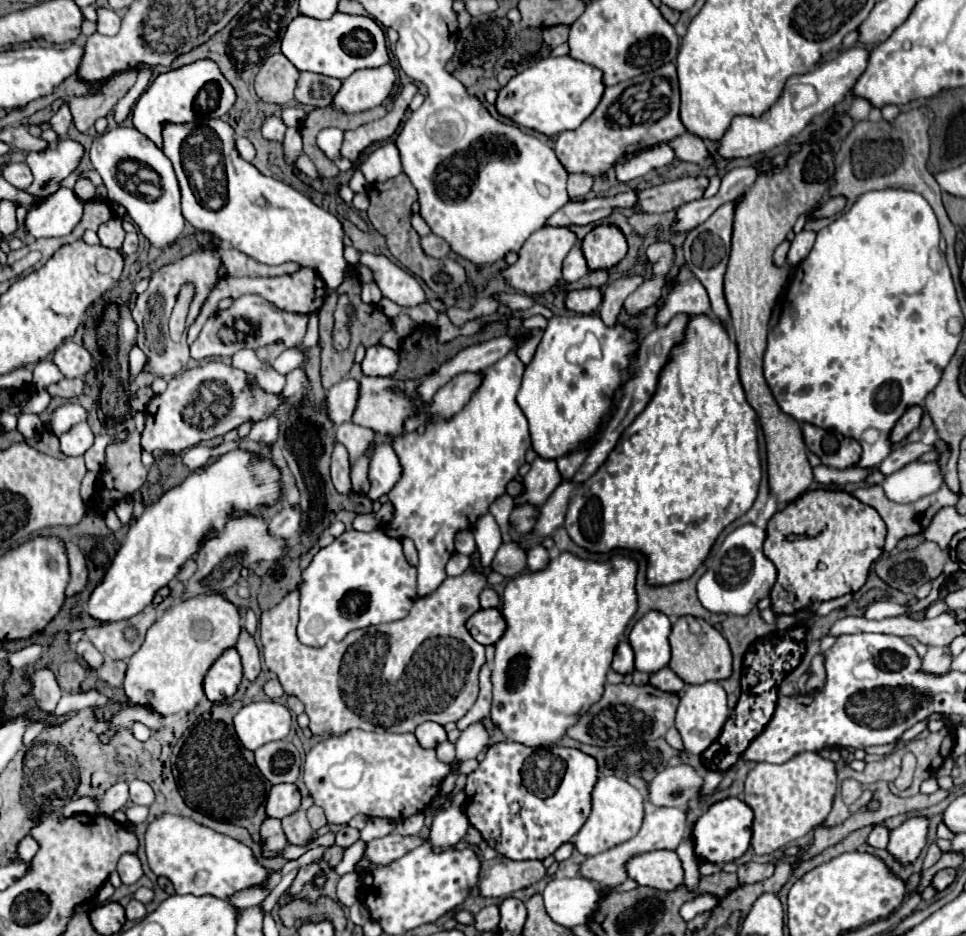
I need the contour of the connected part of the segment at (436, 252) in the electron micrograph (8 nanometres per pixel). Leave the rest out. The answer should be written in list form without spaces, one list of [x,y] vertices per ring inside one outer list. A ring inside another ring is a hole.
[[[428,233],[422,237],[422,249],[430,255],[430,257],[446,257],[450,253],[450,245],[448,241],[444,241],[442,237],[436,237],[434,233]]]

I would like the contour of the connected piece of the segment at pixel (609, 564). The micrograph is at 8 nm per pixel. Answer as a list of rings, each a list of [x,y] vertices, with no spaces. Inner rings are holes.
[[[564,551],[560,553],[560,557],[550,559],[548,565],[540,571],[526,571],[516,575],[504,589],[502,595],[502,605],[500,605],[500,613],[506,621],[506,631],[500,637],[500,641],[494,645],[496,653],[494,653],[494,665],[492,665],[492,685],[494,685],[494,701],[492,701],[492,723],[502,729],[502,733],[512,739],[518,741],[522,745],[530,745],[530,747],[538,747],[538,745],[552,745],[558,739],[564,737],[566,729],[570,725],[574,725],[582,713],[588,711],[588,707],[592,703],[596,703],[602,697],[604,691],[604,683],[606,683],[606,673],[612,665],[612,657],[616,651],[616,645],[620,643],[620,635],[626,631],[628,621],[634,617],[634,613],[638,611],[638,595],[636,595],[636,577],[638,577],[638,561],[628,557],[628,555],[612,555],[608,561],[588,561],[588,559],[580,559],[578,555]]]

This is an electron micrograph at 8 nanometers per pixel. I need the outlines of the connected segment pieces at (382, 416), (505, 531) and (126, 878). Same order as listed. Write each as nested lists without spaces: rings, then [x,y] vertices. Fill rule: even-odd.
[[[362,377],[360,379],[360,397],[356,403],[356,413],[352,415],[352,423],[374,429],[380,435],[402,435],[402,423],[416,407],[412,403],[412,393],[418,381],[394,381],[392,377]],[[410,383],[410,387],[408,387]],[[408,389],[410,389],[410,403],[408,403]]]
[[[504,494],[497,498],[489,507],[489,512],[494,516],[500,527],[502,541],[504,543],[509,543],[512,541],[510,535],[509,517],[514,507],[514,498],[508,494]]]
[[[124,853],[118,861],[118,869],[120,873],[120,879],[124,885],[134,885],[140,877],[142,877],[142,865],[140,865],[140,859],[136,853]]]

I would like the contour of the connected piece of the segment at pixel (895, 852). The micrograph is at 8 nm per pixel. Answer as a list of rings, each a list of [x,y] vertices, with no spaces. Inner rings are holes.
[[[910,817],[890,833],[886,851],[894,857],[896,863],[906,867],[918,859],[918,855],[926,847],[926,839],[928,839],[928,819]]]

